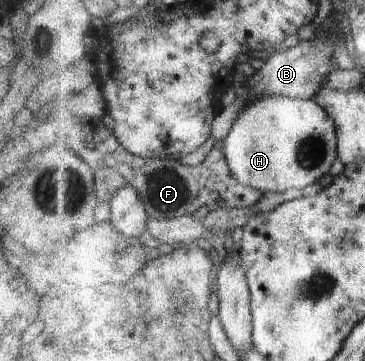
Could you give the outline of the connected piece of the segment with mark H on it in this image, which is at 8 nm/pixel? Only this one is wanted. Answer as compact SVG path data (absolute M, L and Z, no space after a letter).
M281 96L254 100L236 121L228 140L224 142L224 151L236 180L247 187L273 193L286 193L287 190L306 188L317 182L316 179L330 174L332 165L338 161L337 122L316 100Z

